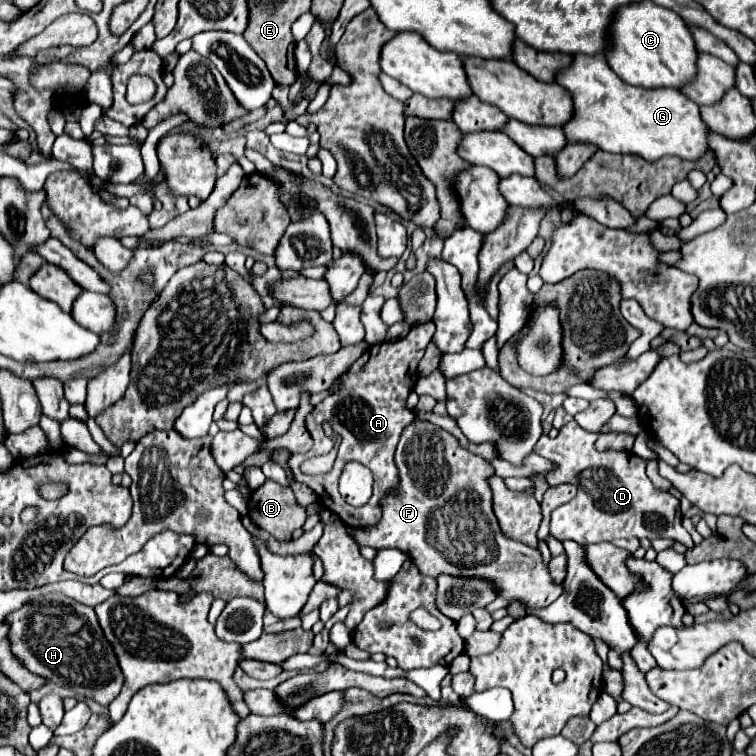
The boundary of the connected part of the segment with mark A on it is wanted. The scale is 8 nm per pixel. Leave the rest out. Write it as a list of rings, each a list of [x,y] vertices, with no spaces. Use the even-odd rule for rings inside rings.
[[[425,322],[419,326],[413,326],[411,332],[395,342],[381,342],[371,346],[341,378],[339,378],[339,390],[335,394],[331,394],[329,398],[325,398],[321,404],[317,404],[313,408],[313,412],[307,416],[305,424],[309,434],[315,440],[315,446],[301,456],[291,456],[289,458],[289,466],[295,474],[297,482],[305,482],[307,486],[313,488],[313,492],[317,494],[319,502],[323,504],[323,508],[335,512],[347,526],[351,528],[359,528],[359,526],[373,526],[381,520],[381,500],[383,496],[391,494],[399,480],[397,480],[397,466],[393,462],[393,450],[399,442],[399,434],[401,430],[411,424],[415,420],[415,412],[407,408],[407,396],[411,392],[411,388],[417,382],[417,366],[419,360],[425,354],[427,344],[431,342],[431,336],[435,332],[435,324],[433,322]],[[329,420],[331,430],[335,436],[341,438],[339,444],[339,452],[337,452],[337,460],[335,466],[327,472],[327,474],[303,474],[301,472],[301,462],[319,454],[327,454],[329,450],[335,448],[335,442],[327,438],[323,424]],[[347,460],[359,460],[363,462],[367,468],[373,470],[373,496],[371,500],[363,506],[363,508],[355,508],[351,504],[347,504],[343,500],[343,496],[337,490],[337,478],[341,474],[341,464]]]

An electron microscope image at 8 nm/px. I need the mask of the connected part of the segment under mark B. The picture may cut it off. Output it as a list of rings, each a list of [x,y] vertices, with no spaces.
[[[265,480],[263,486],[253,490],[247,506],[253,524],[269,532],[277,542],[289,542],[293,530],[307,520],[305,508],[297,504],[291,488],[275,480]]]

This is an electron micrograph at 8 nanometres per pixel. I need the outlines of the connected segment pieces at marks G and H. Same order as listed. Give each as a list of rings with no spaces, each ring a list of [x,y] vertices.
[[[575,56],[577,64],[573,68],[561,72],[561,80],[557,80],[563,88],[567,88],[573,96],[575,114],[567,126],[563,126],[565,136],[569,142],[593,142],[605,152],[619,152],[619,154],[635,154],[645,158],[647,162],[655,162],[663,156],[677,156],[681,160],[697,162],[703,158],[709,146],[709,126],[701,120],[699,106],[687,98],[683,92],[645,92],[645,88],[633,88],[625,84],[605,62],[605,56]]]
[[[45,596],[13,612],[5,622],[11,626],[13,652],[21,656],[31,672],[37,672],[73,692],[79,690],[101,706],[109,706],[119,694],[123,674],[117,668],[117,658],[101,632],[93,608],[77,604],[67,596]]]

